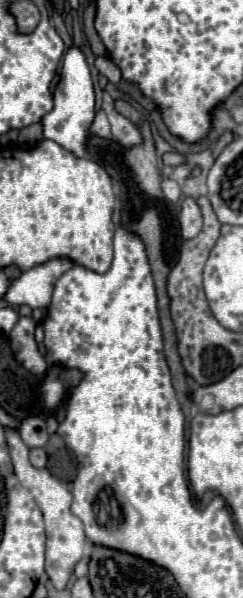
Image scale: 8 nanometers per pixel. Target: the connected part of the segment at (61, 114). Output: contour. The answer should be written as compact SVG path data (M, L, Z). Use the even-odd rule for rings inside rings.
M70 46L64 52L60 80L54 88L54 108L42 118L44 138L54 140L56 144L66 148L74 156L82 158L86 156L86 140L88 140L88 130L94 122L94 116L96 116L96 94L94 94L94 84L92 84L88 62L80 48Z

